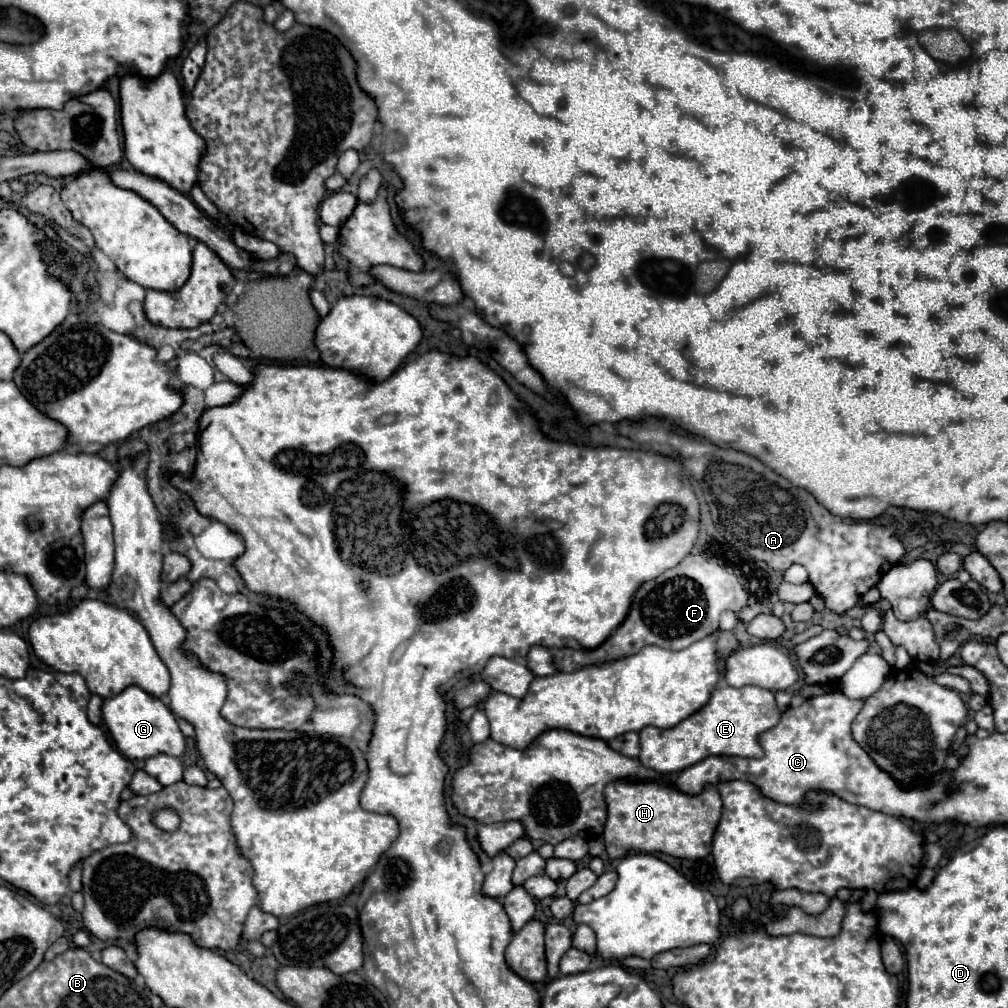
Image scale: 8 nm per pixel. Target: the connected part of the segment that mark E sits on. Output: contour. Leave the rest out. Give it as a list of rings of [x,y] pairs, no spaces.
[[[721,686],[711,692],[711,698],[703,708],[687,716],[677,726],[667,730],[657,730],[655,726],[643,728],[639,732],[641,738],[639,762],[645,768],[651,768],[659,774],[673,774],[709,756],[759,758],[763,756],[759,738],[763,732],[771,730],[779,722],[779,718],[781,712],[777,710],[775,694],[771,690],[759,686],[743,686],[743,688]]]

